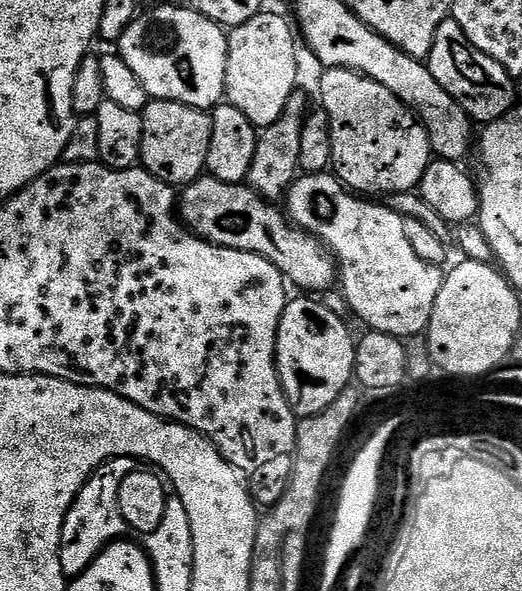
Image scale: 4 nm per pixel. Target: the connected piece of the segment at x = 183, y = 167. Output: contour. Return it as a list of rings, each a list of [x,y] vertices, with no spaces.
[[[148,99],[141,113],[141,164],[161,182],[186,186],[204,175],[209,154],[211,118],[204,109],[185,106],[172,100]]]

